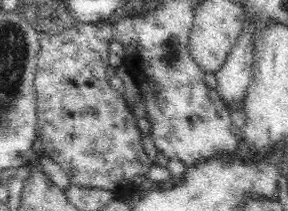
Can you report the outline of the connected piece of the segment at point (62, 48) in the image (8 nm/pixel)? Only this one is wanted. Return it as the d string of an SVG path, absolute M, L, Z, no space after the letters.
M106 20L98 23L79 22L68 31L57 32L56 35L40 34L35 87L38 116L36 135L44 144L43 151L58 163L70 178L71 185L114 193L123 185L130 184L134 175L145 177L151 165L142 148L131 109L124 103L122 95L110 89L107 83L106 67L111 41L113 26Z

